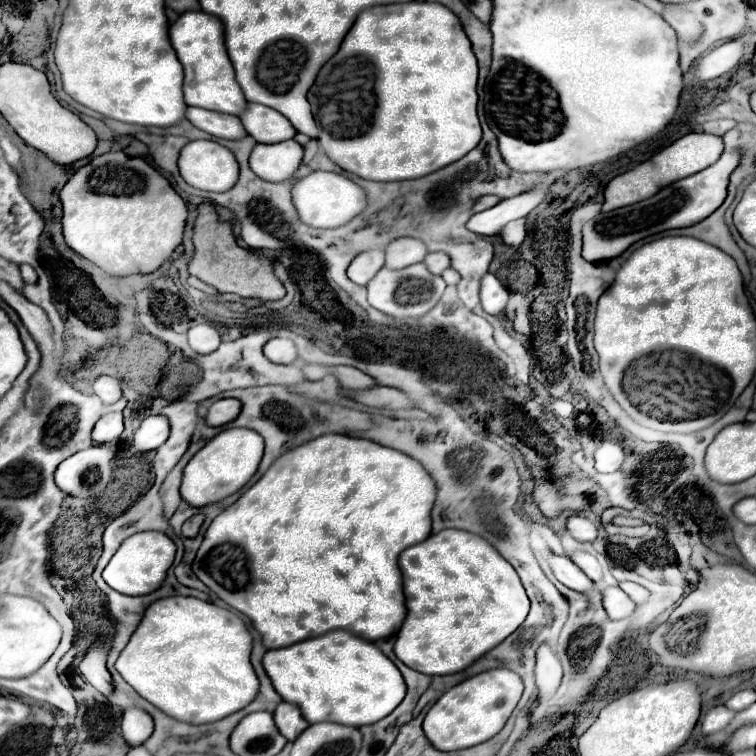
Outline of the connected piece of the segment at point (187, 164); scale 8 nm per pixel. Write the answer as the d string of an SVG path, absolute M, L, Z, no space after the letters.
M213 140L187 142L179 156L181 178L199 190L225 192L239 178L235 156Z

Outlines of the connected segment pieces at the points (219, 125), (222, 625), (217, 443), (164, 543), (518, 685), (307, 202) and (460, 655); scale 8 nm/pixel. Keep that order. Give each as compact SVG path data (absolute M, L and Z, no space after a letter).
M187 108L185 116L193 126L197 126L199 130L203 130L215 138L239 140L239 138L247 136L239 118L231 116L231 114L211 112L211 110L203 110L203 108Z
M169 596L147 608L115 666L127 684L167 716L189 724L207 724L245 708L257 696L259 680L251 666L251 648L253 636L235 612L193 596Z
M247 428L221 430L185 466L181 498L195 508L203 508L207 504L227 498L229 494L235 494L251 480L251 476L259 468L261 458L263 458L263 438L257 432L251 432Z
M139 532L129 536L119 546L119 550L113 554L107 568L103 570L103 578L111 588L115 588L121 594L127 596L151 594L163 584L167 570L173 564L173 558L175 558L175 544L171 538L167 538L163 532Z
M507 668L481 672L453 686L429 708L423 720L423 732L437 750L461 750L477 746L493 738L505 726L521 694L523 694L523 682L515 672Z
M311 172L293 184L293 204L301 222L313 228L339 228L353 220L367 206L365 192L349 178L335 172Z
M441 530L439 534L431 534L421 544L415 544L399 554L399 568L407 598L407 618L397 634L395 654L405 666L415 668L417 672L445 676L465 670L513 634L527 618L529 598L515 568L477 534L465 530Z

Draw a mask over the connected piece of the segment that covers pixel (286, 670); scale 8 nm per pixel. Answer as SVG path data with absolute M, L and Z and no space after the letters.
M347 630L327 632L287 648L269 650L263 666L279 696L297 704L311 724L323 720L357 728L375 724L401 704L407 690L397 666L373 642Z

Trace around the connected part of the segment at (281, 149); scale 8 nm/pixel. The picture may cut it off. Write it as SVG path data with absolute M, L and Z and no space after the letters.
M295 140L277 144L255 144L249 156L251 170L267 182L283 182L293 178L303 158L303 148Z

